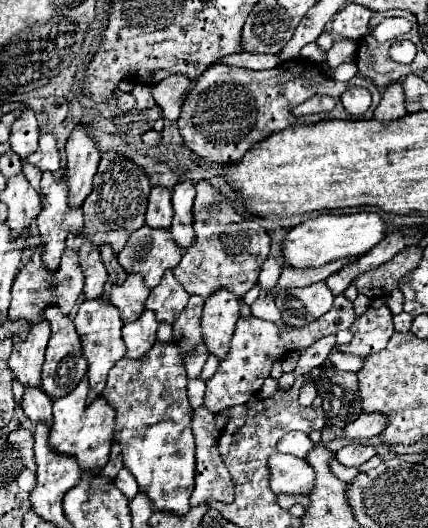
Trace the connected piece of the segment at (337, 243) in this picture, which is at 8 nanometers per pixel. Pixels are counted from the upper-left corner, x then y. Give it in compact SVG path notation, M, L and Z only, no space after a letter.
M325 213L287 231L287 235L281 241L281 257L285 265L291 265L295 269L321 267L341 257L365 255L385 235L387 235L387 223L377 213L353 213L353 215Z

